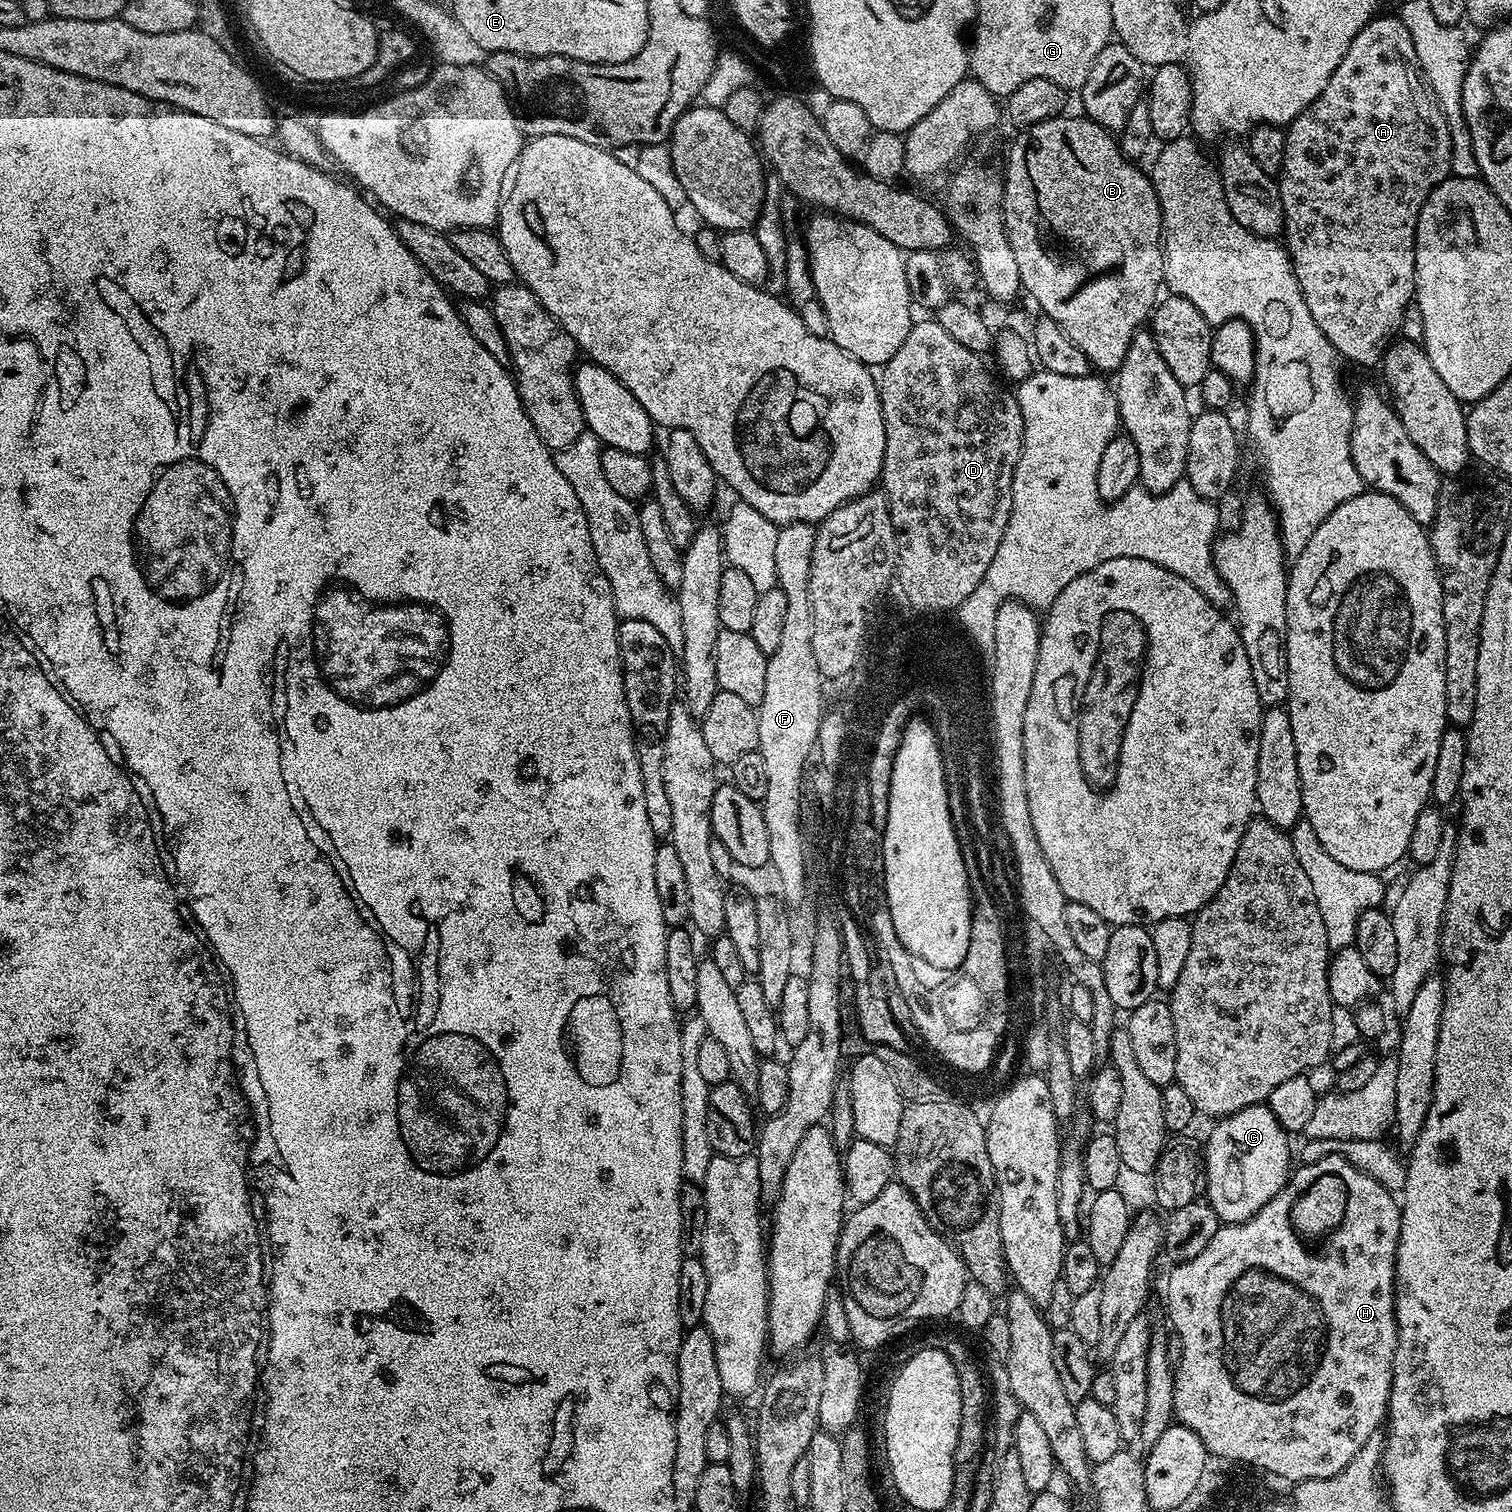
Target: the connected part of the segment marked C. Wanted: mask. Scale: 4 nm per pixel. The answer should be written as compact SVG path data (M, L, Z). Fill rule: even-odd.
M1267 1103L1246 1106L1246 1110L1238 1110L1229 1116L1221 1116L1208 1132L1208 1141L1202 1147L1204 1161L1204 1182L1206 1185L1206 1199L1220 1219L1221 1225L1241 1224L1260 1210L1276 1194L1286 1186L1288 1177L1294 1168L1294 1148L1288 1145L1289 1133L1274 1118Z

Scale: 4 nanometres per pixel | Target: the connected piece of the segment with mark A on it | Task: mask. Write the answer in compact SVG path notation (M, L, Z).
M1380 14L1369 20L1368 25L1356 35L1354 42L1350 42L1350 50L1346 50L1346 58L1338 62L1338 70L1330 74L1330 82L1326 82L1326 90L1322 90L1322 94L1318 94L1316 101L1287 125L1284 134L1284 161L1280 164L1278 177L1280 197L1284 207L1282 240L1287 247L1289 258L1292 259L1292 272L1298 278L1300 293L1310 309L1311 317L1314 318L1314 322L1318 322L1318 330L1326 334L1337 356L1345 361L1353 360L1364 368L1370 367L1371 364L1379 365L1384 359L1384 352L1399 333L1402 314L1413 303L1416 295L1418 214L1430 193L1443 180L1448 179L1452 170L1451 153L1452 143L1448 119L1422 79L1422 73L1416 62L1414 38L1410 38L1410 30L1406 30L1406 26L1396 14L1392 16Z

